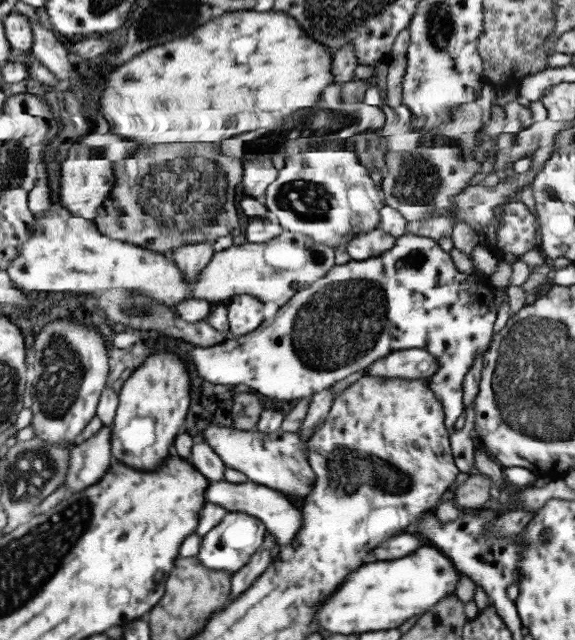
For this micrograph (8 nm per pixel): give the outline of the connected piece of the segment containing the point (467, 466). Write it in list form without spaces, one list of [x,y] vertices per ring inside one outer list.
[[[472,403],[464,408],[465,421],[461,429],[449,430],[448,441],[450,443],[450,451],[455,463],[455,467],[460,473],[473,475],[474,459],[473,449],[475,440],[473,439],[472,419],[474,416]]]

